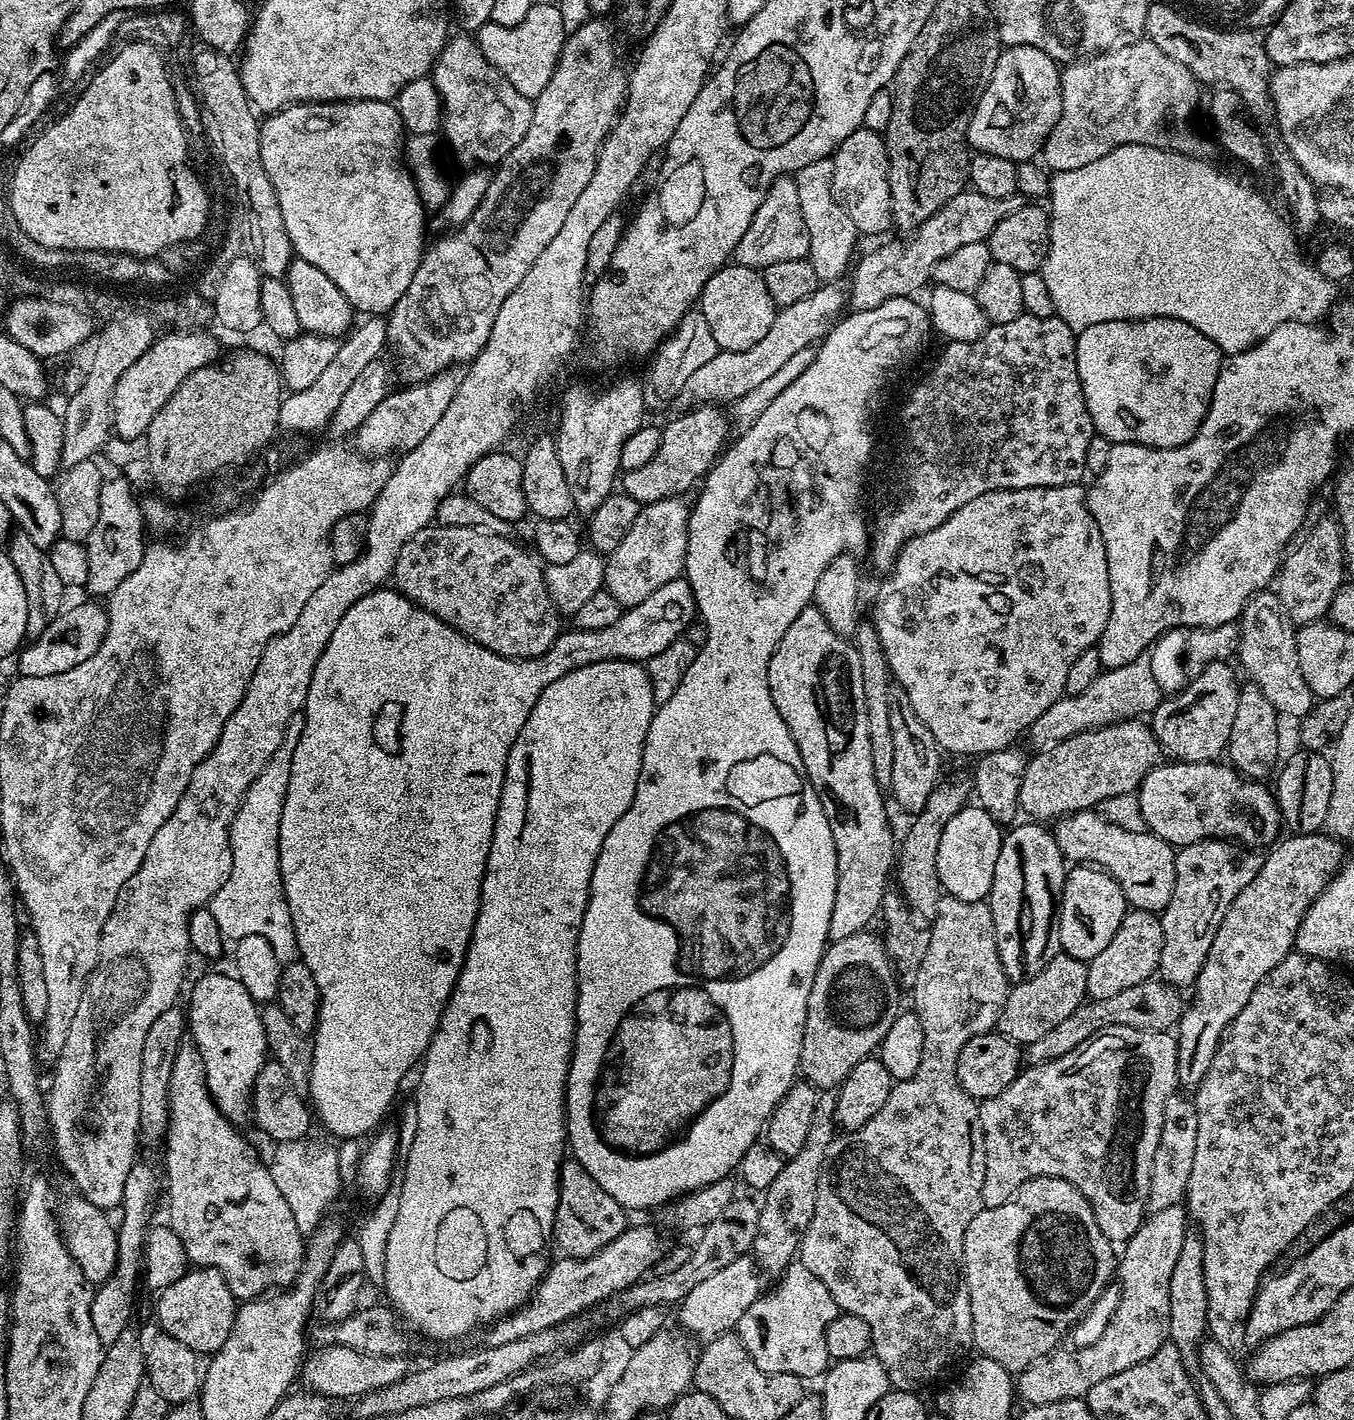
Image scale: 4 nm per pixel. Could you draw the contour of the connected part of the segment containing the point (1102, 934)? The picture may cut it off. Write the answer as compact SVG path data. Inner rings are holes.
M1072 866L1064 877L1064 888L1058 901L1056 935L1063 955L1073 956L1082 961L1094 958L1109 944L1110 938L1122 926L1122 918L1130 905L1122 894L1122 886L1114 882L1110 873L1095 866Z

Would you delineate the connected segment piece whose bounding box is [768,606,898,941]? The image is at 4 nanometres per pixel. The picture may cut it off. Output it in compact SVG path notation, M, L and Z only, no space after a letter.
M814 606L804 608L802 614L798 614L798 618L794 618L794 622L790 622L790 630L786 630L786 634L782 634L782 642L778 642L778 646L770 658L768 685L770 686L771 703L778 710L778 714L782 714L782 722L786 722L786 730L790 730L790 734L794 738L796 751L800 753L802 758L804 772L808 775L809 782L814 786L814 790L822 802L822 810L830 822L830 834L834 838L834 850L836 851L836 893L834 894L834 910L830 914L828 938L829 941L850 938L850 934L858 934L865 931L871 925L868 923L874 918L877 919L880 903L886 889L889 887L890 877L894 872L894 861L898 851L898 840L897 837L892 837L892 828L888 825L888 812L884 809L885 793L882 791L880 783L874 778L874 762L870 762L870 738L866 731L866 706L862 702L862 666L858 662L856 645L851 639L834 634L834 630L830 630L830 624L822 618L822 614L817 608Z

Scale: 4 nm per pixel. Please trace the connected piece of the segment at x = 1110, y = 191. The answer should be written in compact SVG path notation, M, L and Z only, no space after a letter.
M1127 144L1126 146L1118 146L1114 150L1110 150L1110 154L1102 154L1102 158L1098 158L1098 162L1089 162L1086 166L1078 166L1078 170L1066 170L1065 172L1057 172L1050 180L1050 219L1048 221L1048 253L1044 259L1044 267L1042 275L1046 278L1046 286L1050 289L1050 298L1054 298L1054 310L1056 315L1060 317L1062 322L1066 322L1072 327L1072 331L1079 334L1083 328L1094 326L1098 322L1114 322L1115 320L1149 320L1152 316L1165 316L1166 318L1174 318L1186 322L1190 326L1194 326L1194 330L1198 330L1198 334L1206 334L1206 338L1210 338L1220 348L1221 353L1225 357L1233 356L1239 352L1244 352L1251 348L1256 341L1261 340L1266 334L1270 334L1274 328L1277 328L1282 322L1287 320L1297 320L1303 324L1315 324L1323 321L1329 315L1330 309L1337 303L1338 292L1337 285L1332 284L1326 277L1318 271L1315 263L1304 261L1304 256L1300 253L1298 237L1293 232L1291 223L1285 217L1280 217L1274 209L1268 205L1268 200L1264 196L1259 196L1254 189L1248 184L1243 184L1236 176L1231 176L1228 172L1223 172L1216 164L1211 164L1211 159L1203 156L1187 156L1181 152L1169 152L1167 147L1155 148L1154 146L1138 146L1137 144Z

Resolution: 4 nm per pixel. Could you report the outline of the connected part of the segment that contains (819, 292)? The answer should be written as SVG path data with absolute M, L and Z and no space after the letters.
M836 282L821 283L814 294L810 294L810 298L801 298L799 302L794 302L794 306L779 309L774 322L770 322L766 338L754 342L750 350L717 350L714 358L710 358L710 362L704 363L699 370L694 370L686 386L682 386L678 397L679 407L691 410L697 406L724 406L724 403L735 402L742 398L742 394L754 390L764 379L778 374L778 369L793 354L798 354L798 350L819 345L845 311L846 292L840 286Z

